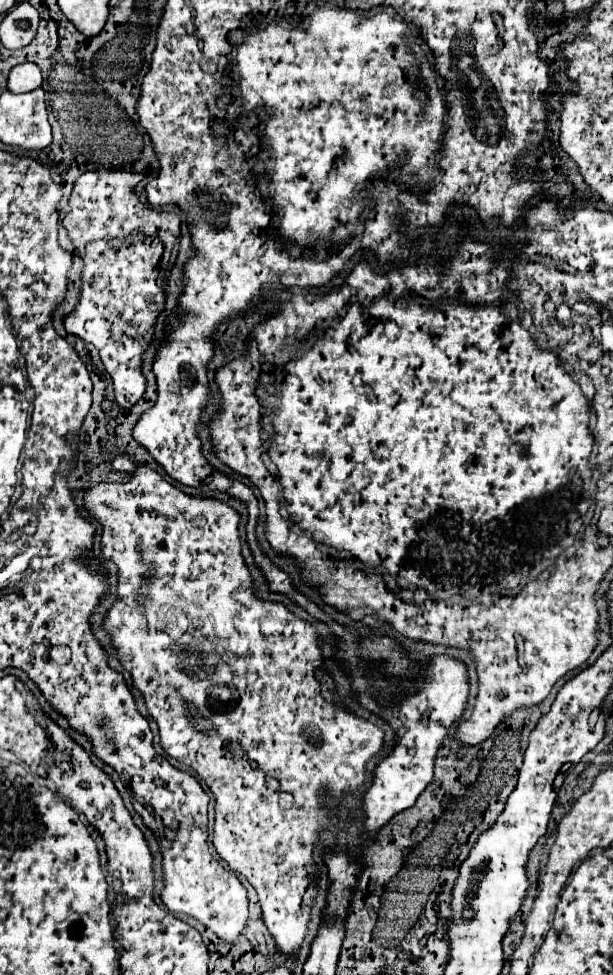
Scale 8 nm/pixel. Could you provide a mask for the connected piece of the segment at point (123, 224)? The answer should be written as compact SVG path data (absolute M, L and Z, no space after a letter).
M95 170L81 174L69 198L71 210L63 218L63 226L71 236L75 250L85 262L83 292L77 308L65 318L65 328L67 332L79 336L81 340L93 344L99 350L101 362L115 386L115 400L125 410L135 406L137 400L145 394L147 380L141 372L143 354L153 340L155 322L165 308L165 296L167 296L165 292L167 279L162 268L161 256L171 255L180 235L180 215L151 210L135 194L135 186L145 176L147 176L145 172L125 172L125 170Z

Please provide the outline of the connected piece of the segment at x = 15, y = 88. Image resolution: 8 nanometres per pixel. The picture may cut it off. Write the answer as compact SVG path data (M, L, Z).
M25 62L25 64L19 64L15 66L11 72L9 72L9 78L7 78L7 90L13 92L13 94L25 94L25 92L31 92L35 88L39 88L43 82L41 78L41 70L37 64L31 64L31 62Z

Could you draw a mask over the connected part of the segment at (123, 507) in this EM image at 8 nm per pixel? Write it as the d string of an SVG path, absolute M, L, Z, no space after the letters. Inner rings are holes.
M115 454L111 464L119 472L129 472L133 478L127 484L97 484L95 488L85 492L85 508L89 510L91 516L103 526L103 536L101 536L101 552L103 558L109 562L117 564L119 568L119 602L111 608L111 620L109 622L109 632L113 638L113 644L117 648L117 656L123 664L125 670L129 670L133 678L133 686L145 696L145 704L149 714L157 720L159 724L159 734L161 734L161 746L163 750L171 756L177 758L179 762L185 762L191 766L211 788L221 790L221 794L215 796L215 830L213 830L213 846L217 854L229 864L231 870L243 874L249 884L257 890L259 894L259 904L263 908L263 918L273 934L277 948L285 952L287 956L295 956L299 952L299 946L307 934L307 924L309 924L309 912L311 906L303 906L303 896L307 888L313 884L311 874L307 872L309 866L313 866L313 844L317 840L319 828L328 826L334 822L331 816L331 810L338 806L340 798L345 790L355 790L365 782L365 764L381 750L383 746L383 732L349 712L345 712L341 706L333 702L323 680L325 670L321 668L321 646L315 628L309 622L303 622L301 618L295 618L283 604L279 602L265 602L257 600L251 588L251 574L249 568L245 566L245 560L241 556L241 544L237 536L237 524L239 524L239 514L227 506L221 500L211 500L211 498L189 498L183 494L179 488L171 486L163 476L159 476L155 470L143 464L131 462L125 454ZM321 788L329 790L334 804L330 807L323 806L320 801Z

